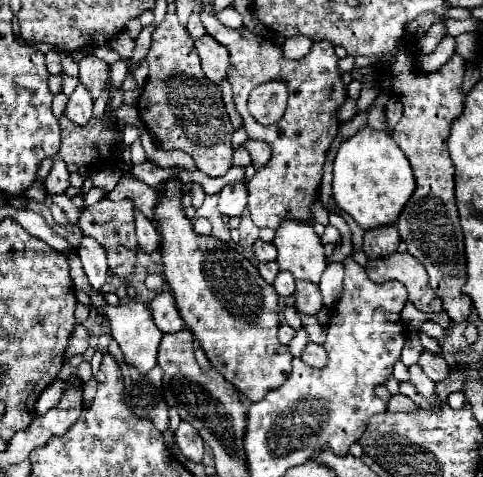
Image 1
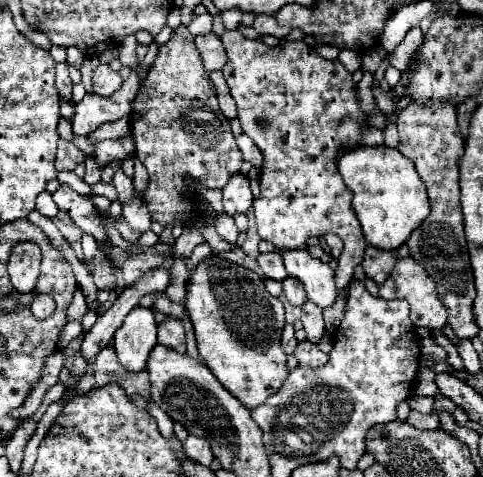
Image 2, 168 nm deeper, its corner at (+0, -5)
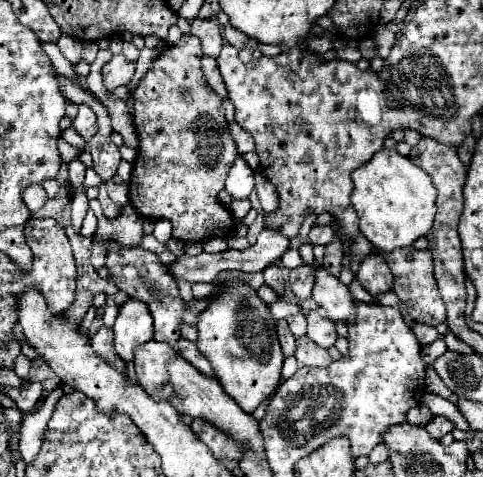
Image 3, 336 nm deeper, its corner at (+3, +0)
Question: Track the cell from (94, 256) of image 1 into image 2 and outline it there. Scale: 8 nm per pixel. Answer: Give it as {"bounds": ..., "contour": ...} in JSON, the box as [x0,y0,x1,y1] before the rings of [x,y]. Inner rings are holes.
{"bounds":[83,235,97,265],"contour":[[[83,235],[83,253],[85,253],[85,265],[91,265],[91,259],[93,259],[93,253],[97,251],[97,243],[93,237],[89,235]]]}

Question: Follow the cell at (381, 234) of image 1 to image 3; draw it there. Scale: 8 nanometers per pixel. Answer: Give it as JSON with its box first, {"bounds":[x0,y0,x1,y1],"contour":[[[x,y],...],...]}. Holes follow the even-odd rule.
{"bounds":[356,252,392,296],"contour":[[[376,252],[368,254],[368,256],[362,260],[356,278],[360,280],[360,284],[362,284],[372,296],[376,296],[376,294],[380,294],[380,292],[392,290],[392,272],[390,272],[390,266],[388,266],[388,262],[386,262],[380,254],[376,254]]]}

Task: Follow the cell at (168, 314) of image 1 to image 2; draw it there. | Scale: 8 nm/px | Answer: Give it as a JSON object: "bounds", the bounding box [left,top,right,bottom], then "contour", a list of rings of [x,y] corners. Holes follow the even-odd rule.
{"bounds":[157,317,185,353],"contour":[[[169,317],[165,323],[159,325],[159,333],[157,333],[157,341],[165,347],[171,347],[179,353],[185,353],[185,331],[183,331],[183,323],[179,319]]]}

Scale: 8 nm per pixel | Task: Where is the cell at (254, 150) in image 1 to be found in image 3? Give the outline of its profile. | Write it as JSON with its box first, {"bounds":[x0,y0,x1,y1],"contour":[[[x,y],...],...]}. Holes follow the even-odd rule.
{"bounds":[230,122,254,154],"contour":[[[230,122],[230,134],[232,134],[240,154],[254,150],[254,138],[246,130],[242,130],[242,126],[238,126],[236,122]]]}

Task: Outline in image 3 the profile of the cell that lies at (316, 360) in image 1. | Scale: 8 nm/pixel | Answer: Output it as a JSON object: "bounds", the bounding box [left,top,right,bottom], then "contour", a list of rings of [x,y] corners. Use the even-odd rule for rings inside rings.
{"bounds":[294,336,332,368],"contour":[[[302,336],[296,340],[296,352],[294,352],[298,366],[318,366],[318,368],[326,368],[330,366],[332,358],[328,354],[326,348],[318,346],[316,342],[312,342],[308,336]]]}

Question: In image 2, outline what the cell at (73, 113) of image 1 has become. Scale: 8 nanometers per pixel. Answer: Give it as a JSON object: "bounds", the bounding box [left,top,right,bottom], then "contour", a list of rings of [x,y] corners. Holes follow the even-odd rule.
{"bounds":[73,73,139,135],"contour":[[[131,73],[129,79],[123,83],[123,87],[111,97],[99,97],[95,93],[87,93],[83,101],[75,105],[73,133],[89,135],[103,123],[117,121],[125,115],[131,115],[131,105],[137,89],[139,89],[139,77]]]}

